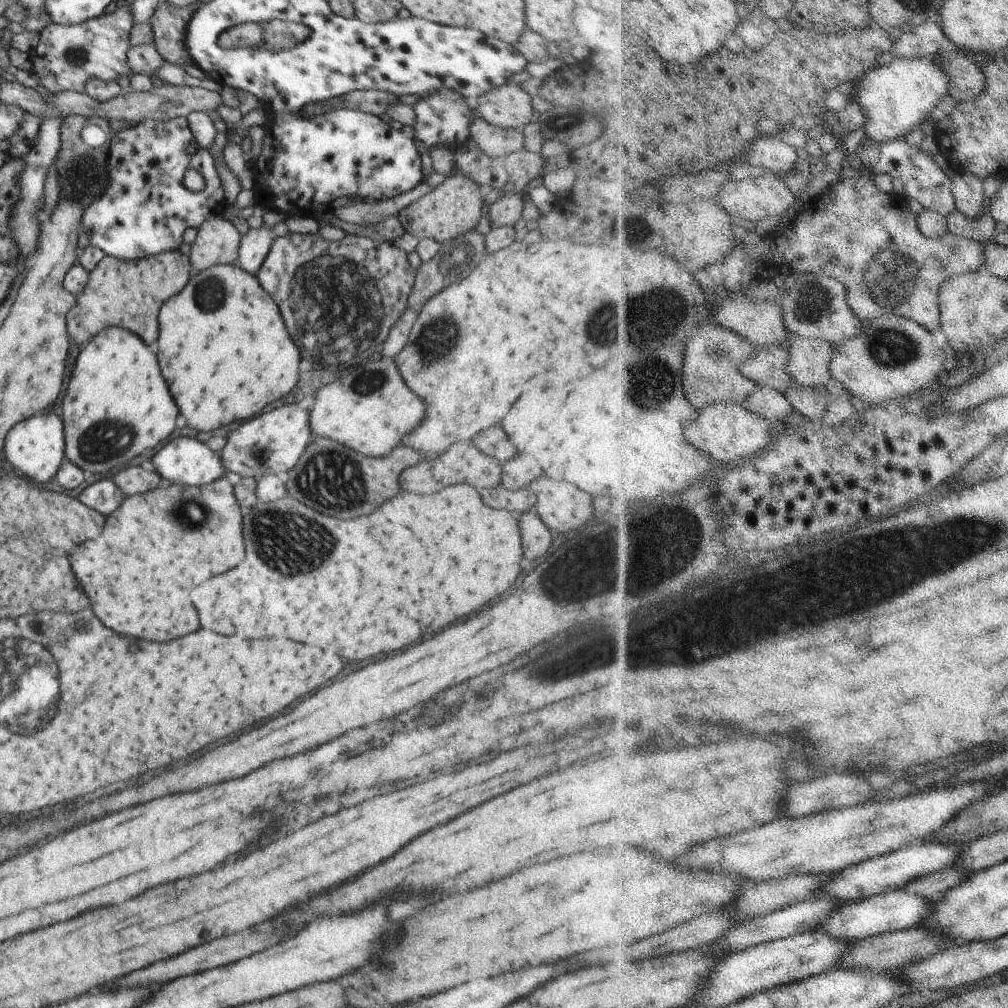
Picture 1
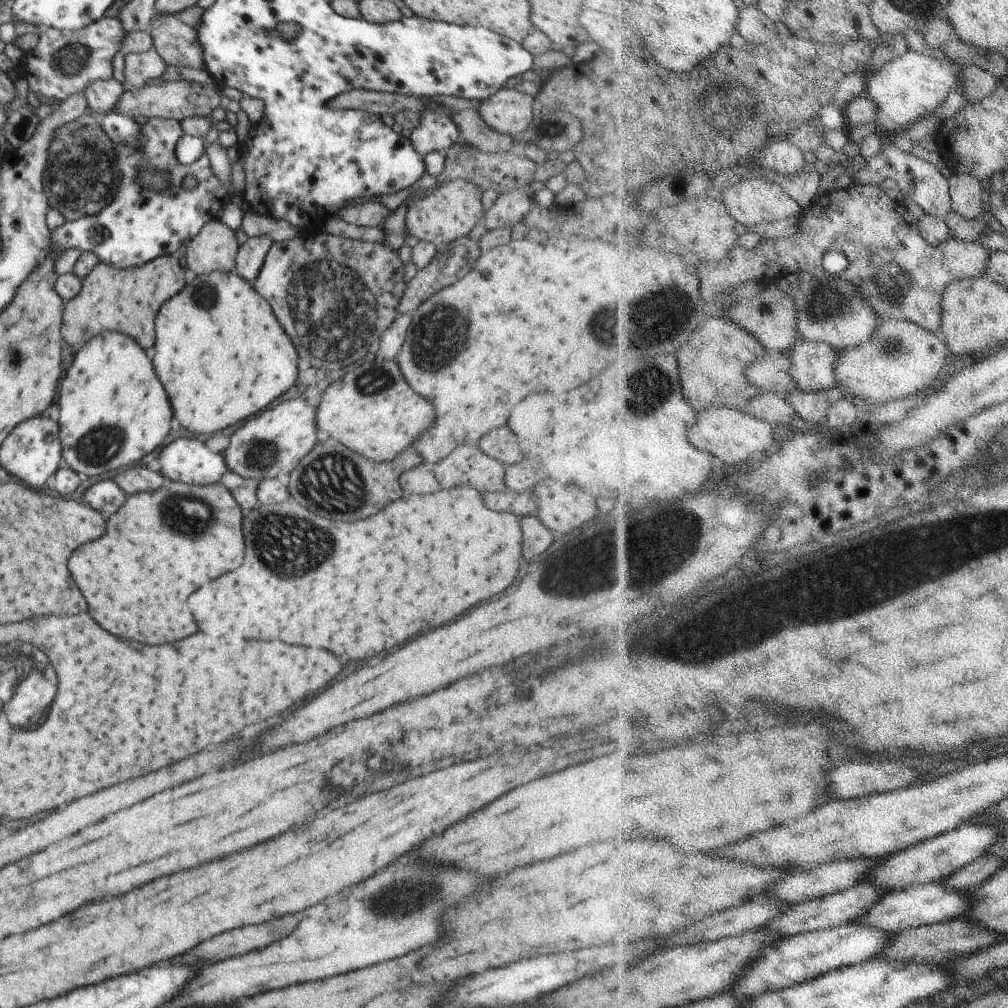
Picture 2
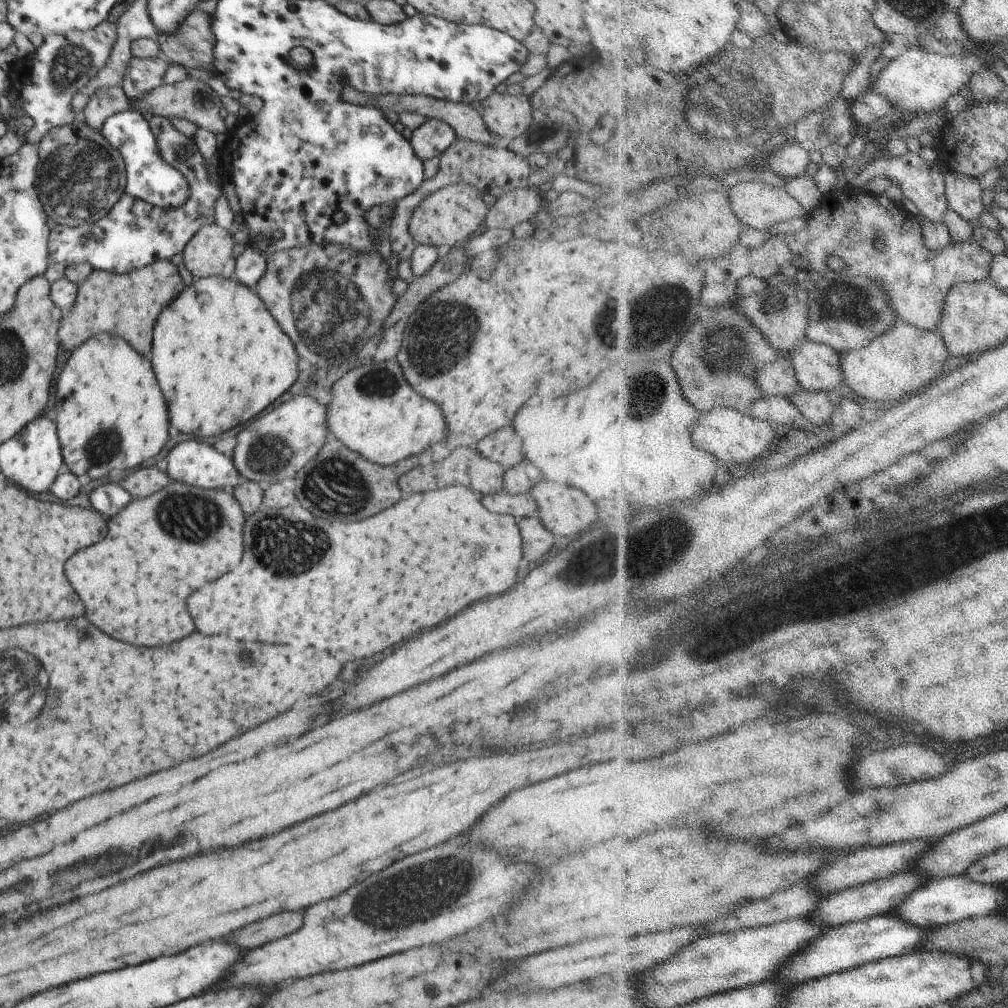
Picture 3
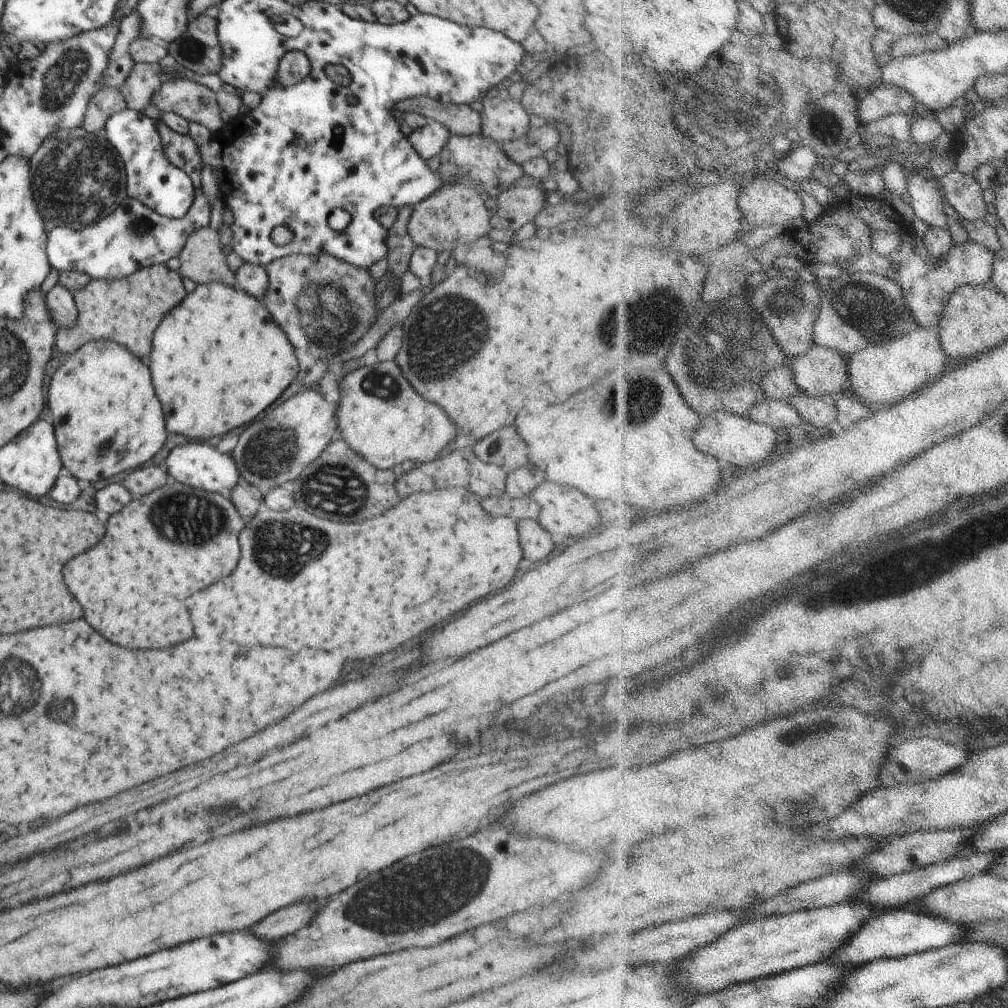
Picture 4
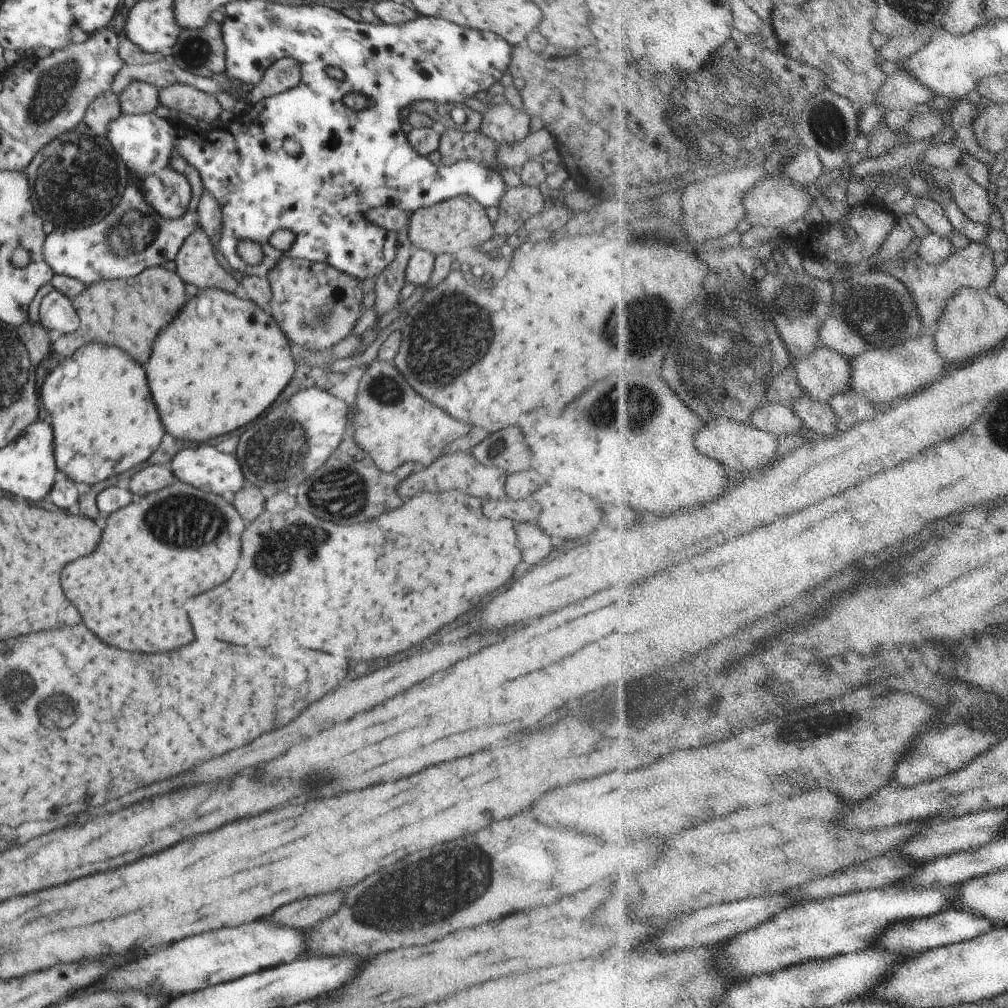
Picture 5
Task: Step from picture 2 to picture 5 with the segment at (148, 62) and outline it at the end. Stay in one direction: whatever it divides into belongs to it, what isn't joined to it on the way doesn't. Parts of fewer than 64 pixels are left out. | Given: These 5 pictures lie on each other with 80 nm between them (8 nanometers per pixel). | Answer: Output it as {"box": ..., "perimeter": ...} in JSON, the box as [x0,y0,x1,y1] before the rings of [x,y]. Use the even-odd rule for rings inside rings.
{"box":[120,80,159,115],"perimeter":[[[133,80],[120,94],[121,112],[127,115],[152,113],[159,105],[159,89],[153,84]]]}

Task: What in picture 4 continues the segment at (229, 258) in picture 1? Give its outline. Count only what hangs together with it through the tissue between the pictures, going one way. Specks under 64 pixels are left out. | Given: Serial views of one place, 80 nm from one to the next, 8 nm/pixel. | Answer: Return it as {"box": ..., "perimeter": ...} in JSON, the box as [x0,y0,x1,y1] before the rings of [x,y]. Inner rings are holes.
{"box":[178,225,236,286],"perimeter":[[[210,225],[192,232],[178,256],[182,278],[188,277],[198,285],[216,281],[236,286],[235,272],[228,267],[222,253],[221,235]]]}

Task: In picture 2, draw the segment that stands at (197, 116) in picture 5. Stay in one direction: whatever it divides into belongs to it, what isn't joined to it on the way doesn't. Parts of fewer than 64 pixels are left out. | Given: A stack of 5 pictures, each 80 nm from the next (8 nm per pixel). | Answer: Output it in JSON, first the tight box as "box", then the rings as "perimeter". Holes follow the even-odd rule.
{"box":[112,79,221,121],"perimeter":[[[180,79],[179,81],[144,85],[139,89],[126,91],[124,97],[115,104],[112,113],[128,115],[141,121],[152,117],[183,121],[191,116],[210,116],[213,110],[220,107],[220,98],[221,92],[217,91],[212,84],[202,85],[195,81]]]}

